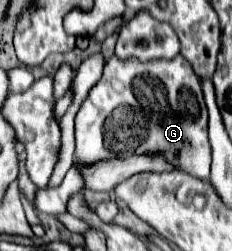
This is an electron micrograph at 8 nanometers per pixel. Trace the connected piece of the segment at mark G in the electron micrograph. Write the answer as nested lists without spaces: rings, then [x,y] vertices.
[[[183,55],[173,59],[151,59],[145,63],[137,57],[109,57],[103,77],[89,91],[75,115],[73,165],[57,189],[37,191],[37,209],[49,215],[65,213],[69,197],[85,189],[81,167],[143,153],[157,153],[197,179],[209,177],[211,147],[207,139],[207,107],[199,77]]]

